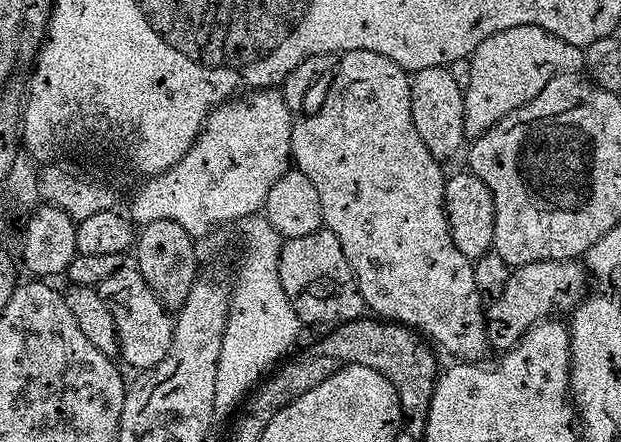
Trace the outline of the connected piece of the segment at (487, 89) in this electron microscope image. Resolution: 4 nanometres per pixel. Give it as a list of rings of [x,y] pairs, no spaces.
[[[521,25],[488,35],[468,60],[470,78],[462,94],[464,131],[467,138],[473,139],[504,119],[504,115],[536,99],[553,77],[578,73],[585,66],[586,55],[583,46],[564,43],[564,39],[535,25]]]

